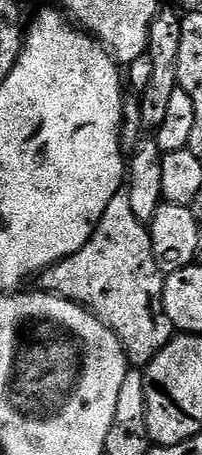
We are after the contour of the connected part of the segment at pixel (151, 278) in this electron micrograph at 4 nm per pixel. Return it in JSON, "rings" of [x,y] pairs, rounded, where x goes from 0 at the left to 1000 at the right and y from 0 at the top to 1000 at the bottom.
{"rings":[[[594,424],[535,442],[535,459],[515,459],[515,477],[475,495],[455,521],[376,556],[327,569],[262,578],[203,598],[203,637],[243,640],[252,648],[292,648],[351,657],[535,714],[574,732],[624,769],[639,804],[663,811],[713,811],[861,743],[871,730],[851,705],[832,705],[832,688],[812,688],[812,607],[772,582],[772,565],[752,556],[743,501],[653,468],[653,442],[634,442],[619,424]]]}

